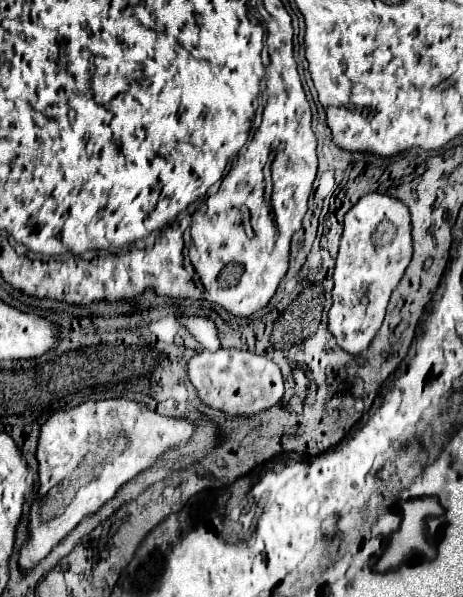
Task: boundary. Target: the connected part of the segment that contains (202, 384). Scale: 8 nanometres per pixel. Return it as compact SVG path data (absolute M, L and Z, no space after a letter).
M182 317L180 323L188 327L188 331L204 349L200 351L200 355L194 355L194 359L188 363L188 379L204 405L222 411L226 417L252 417L264 409L270 409L282 399L284 379L280 367L274 361L268 361L264 355L258 355L254 351L219 349L216 327L210 319Z

